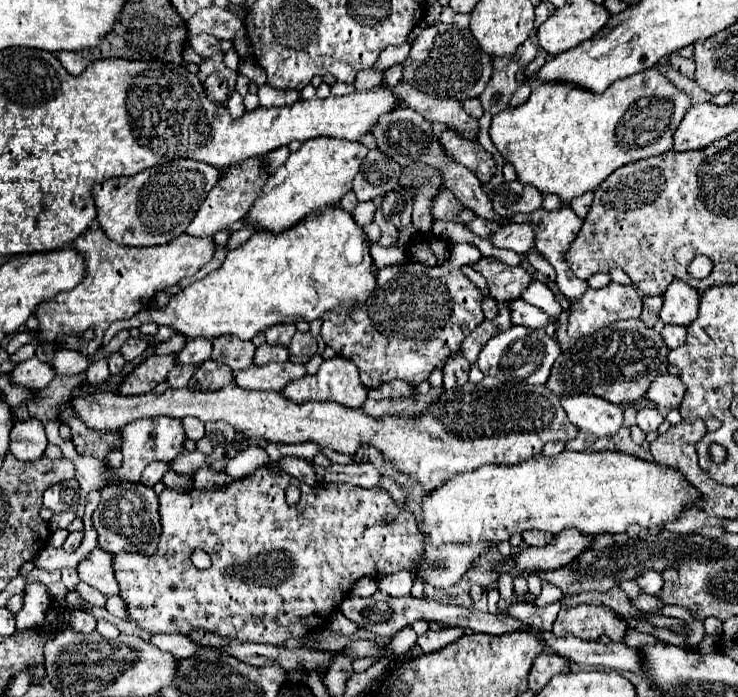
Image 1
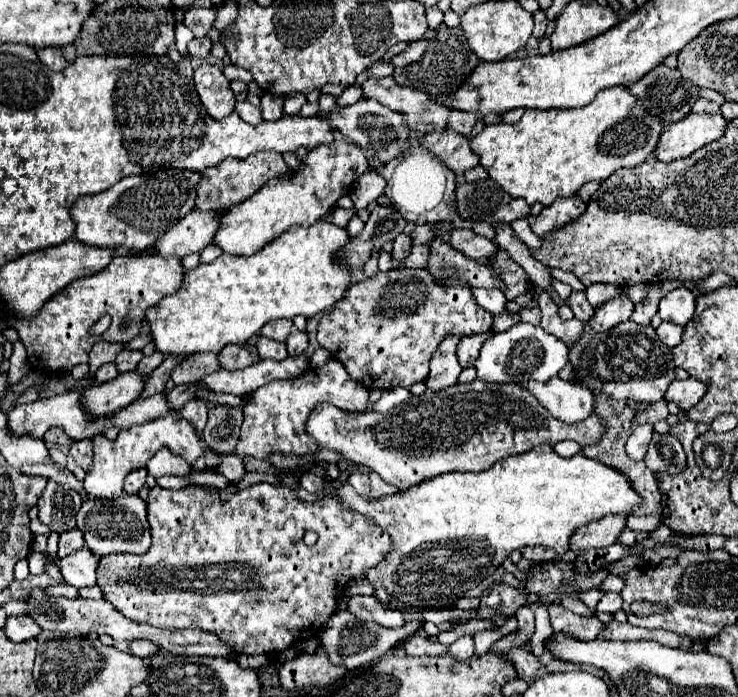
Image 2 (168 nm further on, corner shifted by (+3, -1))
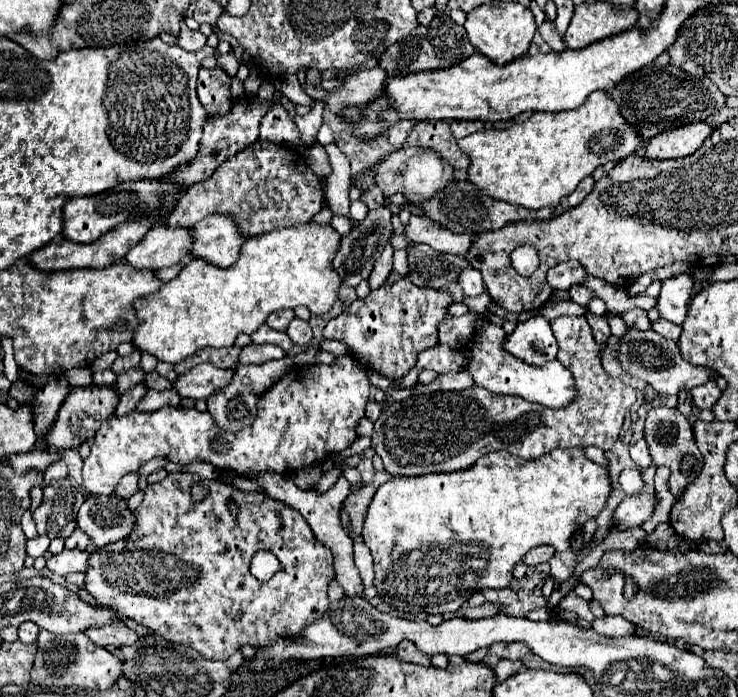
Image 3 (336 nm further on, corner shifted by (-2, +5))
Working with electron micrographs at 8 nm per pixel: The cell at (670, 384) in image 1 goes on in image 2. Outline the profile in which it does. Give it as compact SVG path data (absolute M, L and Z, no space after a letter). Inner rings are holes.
M689 377L685 381L675 379L669 385L669 389L665 393L665 399L667 401L675 401L683 411L687 411L687 409L695 407L703 399L705 393L707 393L707 387L703 387L701 381L697 381L693 377Z

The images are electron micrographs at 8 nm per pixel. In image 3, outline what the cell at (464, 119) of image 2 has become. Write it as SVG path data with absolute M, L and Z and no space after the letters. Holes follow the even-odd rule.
M474 119L474 121L450 121L450 129L452 129L452 135L456 137L456 139L462 139L462 137L466 137L466 135L472 135L472 133L476 133L476 131L480 131L484 125L482 125L482 121L478 121L478 119Z

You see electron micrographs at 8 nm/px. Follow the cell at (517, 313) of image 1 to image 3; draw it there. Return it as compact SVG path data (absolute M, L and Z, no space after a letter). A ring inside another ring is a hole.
M474 269L464 271L464 273L460 275L460 285L464 287L464 293L466 293L468 297L478 297L478 295L482 295L482 293L486 291L480 271L474 271Z

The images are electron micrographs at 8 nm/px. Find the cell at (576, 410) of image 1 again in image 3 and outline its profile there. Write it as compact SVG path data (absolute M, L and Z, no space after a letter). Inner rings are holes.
M486 323L484 329L470 339L466 349L470 351L472 361L468 363L466 369L474 377L474 383L480 387L486 387L492 393L518 395L532 403L550 407L550 409L568 407L568 403L572 403L576 399L576 381L574 381L574 375L570 373L570 369L566 369L558 359L554 359L552 363L546 363L544 367L532 367L526 363L520 363L520 359L508 355L502 349L504 335L506 333L502 327L498 327L494 323Z

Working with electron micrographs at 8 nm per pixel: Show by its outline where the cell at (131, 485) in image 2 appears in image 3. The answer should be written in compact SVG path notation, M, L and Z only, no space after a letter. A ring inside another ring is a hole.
M128 473L116 487L116 495L128 499L132 497L136 491L138 491L138 481L140 481L140 475L138 473Z

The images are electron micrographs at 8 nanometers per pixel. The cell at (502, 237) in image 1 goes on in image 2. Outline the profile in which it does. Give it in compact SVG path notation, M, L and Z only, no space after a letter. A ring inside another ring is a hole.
M451 229L449 245L467 257L473 257L475 261L487 259L487 257L495 255L499 249L495 241L489 241L471 229Z

